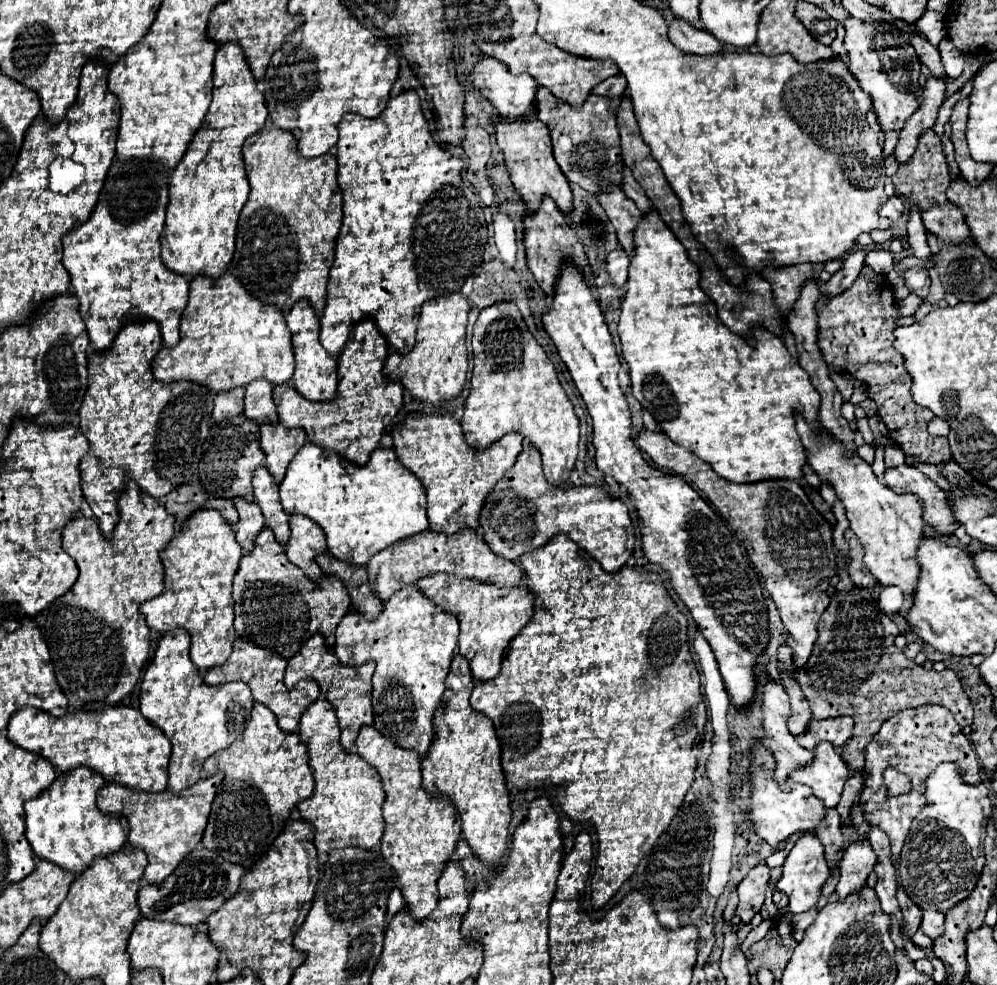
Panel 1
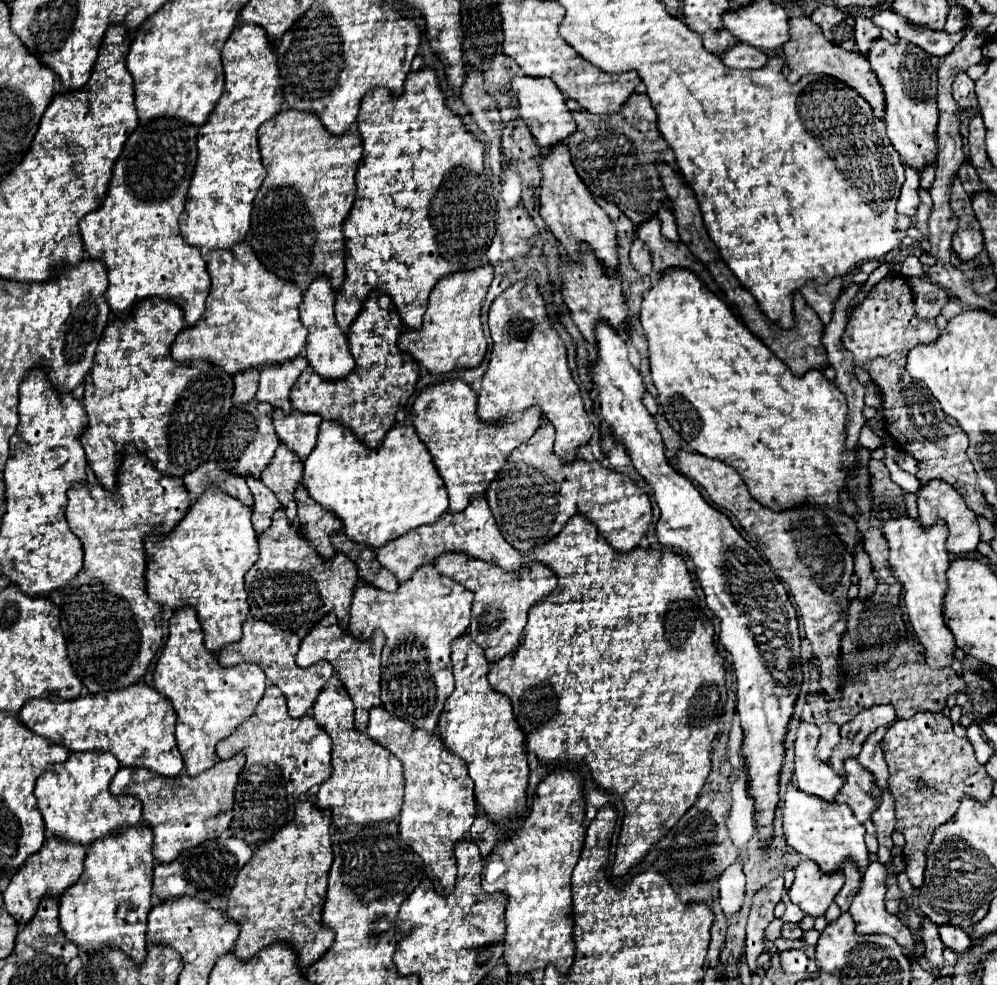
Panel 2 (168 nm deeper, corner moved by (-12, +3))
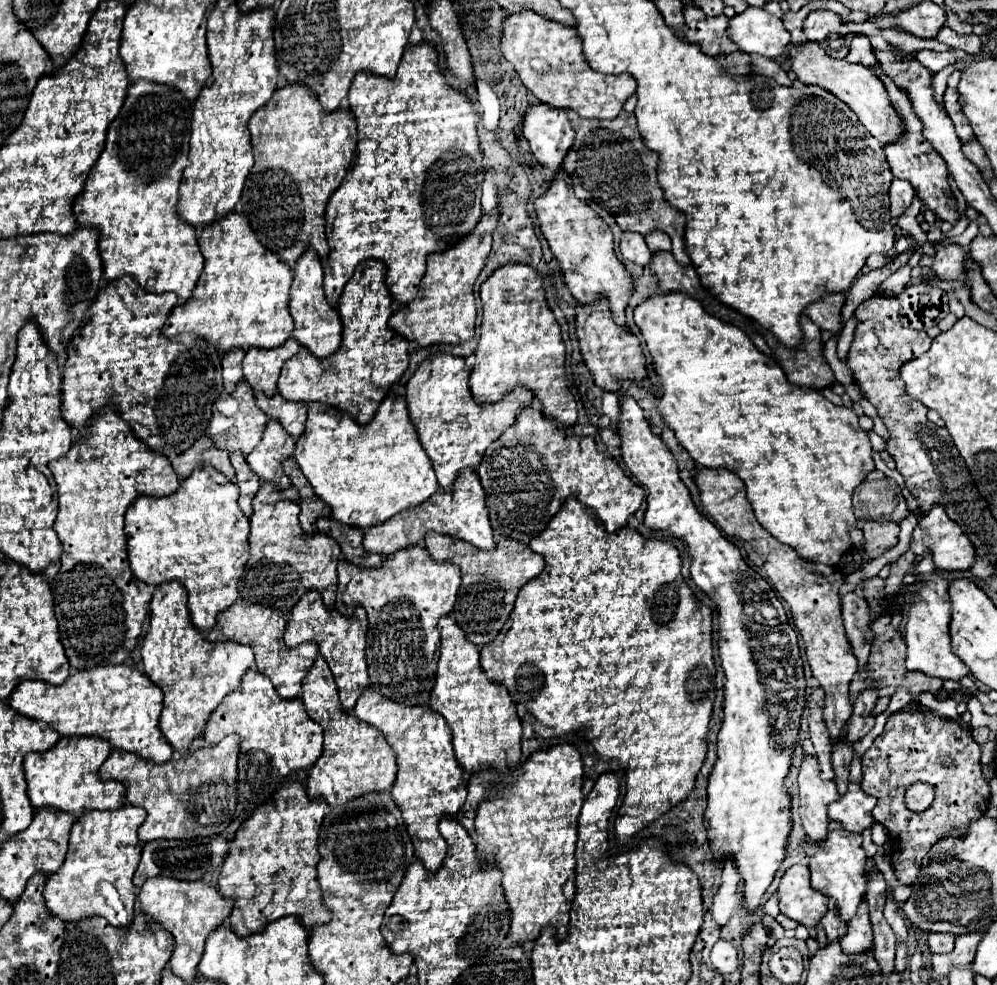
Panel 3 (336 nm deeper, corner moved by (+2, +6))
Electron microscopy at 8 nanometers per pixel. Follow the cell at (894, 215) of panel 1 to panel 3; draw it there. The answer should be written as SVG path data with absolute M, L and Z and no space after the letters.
M894 178L890 186L890 214L892 218L898 218L904 214L904 210L910 206L914 198L914 188L910 186L910 182L902 182L898 178Z

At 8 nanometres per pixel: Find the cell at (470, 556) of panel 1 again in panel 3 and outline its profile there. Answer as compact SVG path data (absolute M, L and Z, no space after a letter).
M462 470L450 492L436 492L434 498L426 500L422 506L396 514L394 518L390 518L390 522L384 522L382 526L374 526L374 530L366 530L364 550L376 552L380 556L392 556L394 552L406 546L420 544L428 532L438 532L438 534L446 534L452 538L460 538L484 552L494 550L496 542L492 536L488 510L484 504L484 490L474 470Z

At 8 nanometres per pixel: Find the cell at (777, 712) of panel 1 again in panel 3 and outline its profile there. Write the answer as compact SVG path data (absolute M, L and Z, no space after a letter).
M804 754L798 770L798 800L802 826L812 842L824 840L828 832L828 812L826 806L838 800L834 780L822 780L818 762L814 756Z

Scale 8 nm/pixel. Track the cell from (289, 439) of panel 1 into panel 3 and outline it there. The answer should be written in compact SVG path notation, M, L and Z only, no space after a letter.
M258 396L258 404L264 404L264 412L278 420L282 424L282 428L288 430L288 434L298 440L302 436L302 430L304 430L304 424L306 424L306 404L300 404L300 402L288 402L284 400L282 396L274 396L274 398L266 398L266 396Z

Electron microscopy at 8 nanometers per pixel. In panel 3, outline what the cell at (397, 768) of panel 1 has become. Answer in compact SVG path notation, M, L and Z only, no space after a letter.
M366 688L354 706L354 716L380 730L392 750L396 752L398 774L392 786L392 798L402 810L406 832L414 844L416 858L426 870L436 872L448 852L448 844L438 832L442 818L454 818L466 800L466 780L458 762L454 762L454 750L450 746L450 726L446 720L426 706L404 706L390 702L382 694Z

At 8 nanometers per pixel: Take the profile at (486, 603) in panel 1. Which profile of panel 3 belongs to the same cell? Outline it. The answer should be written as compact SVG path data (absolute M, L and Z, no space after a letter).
M432 532L426 536L426 550L434 562L452 562L460 566L462 588L454 606L454 620L464 630L466 638L476 646L486 646L500 634L514 608L518 590L544 570L544 558L512 538L502 538L498 548L492 552L482 552L468 542Z

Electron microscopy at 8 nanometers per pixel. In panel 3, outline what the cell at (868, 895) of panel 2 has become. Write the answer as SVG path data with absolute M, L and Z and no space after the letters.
M862 900L862 906L858 906L858 912L848 922L848 932L840 938L840 946L844 952L852 952L852 954L866 952L872 946L872 924L870 924L866 900Z

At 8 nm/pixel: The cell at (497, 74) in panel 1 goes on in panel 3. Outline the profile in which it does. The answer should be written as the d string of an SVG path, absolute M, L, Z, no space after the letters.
M544 102L526 108L522 134L528 140L534 158L542 166L548 166L552 174L562 164L564 154L568 152L574 140L574 130L566 112L554 110Z

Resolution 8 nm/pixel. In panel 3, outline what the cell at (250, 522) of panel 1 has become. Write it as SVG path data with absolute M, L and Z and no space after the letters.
M232 452L230 454L230 462L236 470L236 484L240 488L240 510L246 514L246 516L252 516L252 498L256 496L258 488L260 488L260 480L258 476L250 470L250 466L246 464L244 456L240 452Z

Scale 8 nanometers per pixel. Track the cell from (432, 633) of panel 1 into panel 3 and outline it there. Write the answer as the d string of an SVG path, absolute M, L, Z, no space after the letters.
M422 544L408 546L384 558L380 568L358 568L348 562L338 564L338 594L336 604L342 616L352 616L358 606L368 614L368 644L366 662L370 686L380 694L430 694L436 680L436 666L440 654L440 634L436 624L454 608L460 588L460 570L448 562L434 562Z

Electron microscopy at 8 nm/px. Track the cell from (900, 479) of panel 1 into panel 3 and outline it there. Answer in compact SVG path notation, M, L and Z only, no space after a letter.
M934 504L930 508L930 512L920 516L920 520L914 528L914 534L912 534L910 550L916 556L922 556L922 552L930 550L932 558L934 558L934 564L936 564L936 570L968 570L974 562L974 556L976 556L970 538L962 532L962 528L956 522L952 522L948 518L942 504Z

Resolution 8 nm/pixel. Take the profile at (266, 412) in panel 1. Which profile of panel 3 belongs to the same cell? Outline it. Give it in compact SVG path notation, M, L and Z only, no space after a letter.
M294 338L286 340L274 350L248 350L242 362L244 382L250 384L254 392L264 392L268 398L276 394L276 380L284 360L290 360L300 350Z

